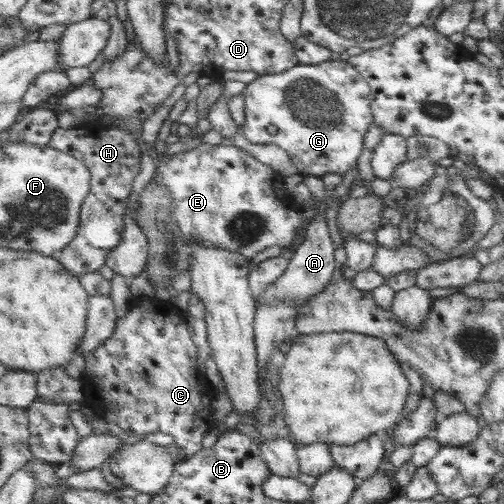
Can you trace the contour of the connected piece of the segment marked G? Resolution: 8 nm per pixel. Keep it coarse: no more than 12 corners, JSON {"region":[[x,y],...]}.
{"region":[[348,61],[258,75],[241,130],[345,176],[374,94]]}

